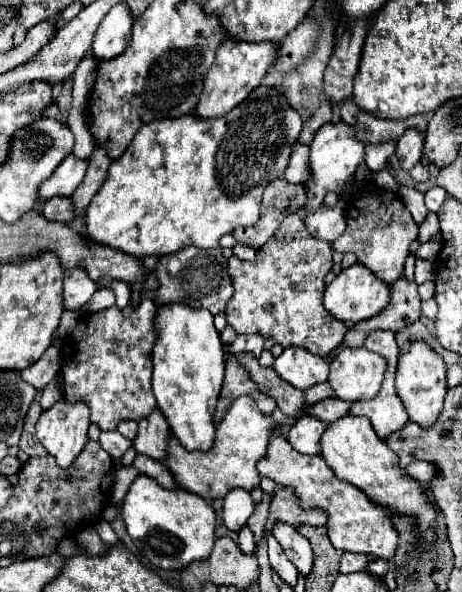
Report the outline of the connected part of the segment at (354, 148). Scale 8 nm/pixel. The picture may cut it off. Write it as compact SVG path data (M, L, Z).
M330 122L324 124L312 144L310 144L310 158L308 158L308 168L310 168L310 176L302 186L306 188L306 204L304 208L308 212L318 210L324 204L324 196L326 192L336 192L340 198L346 198L346 190L348 184L354 178L354 172L358 168L358 164L364 160L364 144L358 142L354 138L354 128L346 122Z

